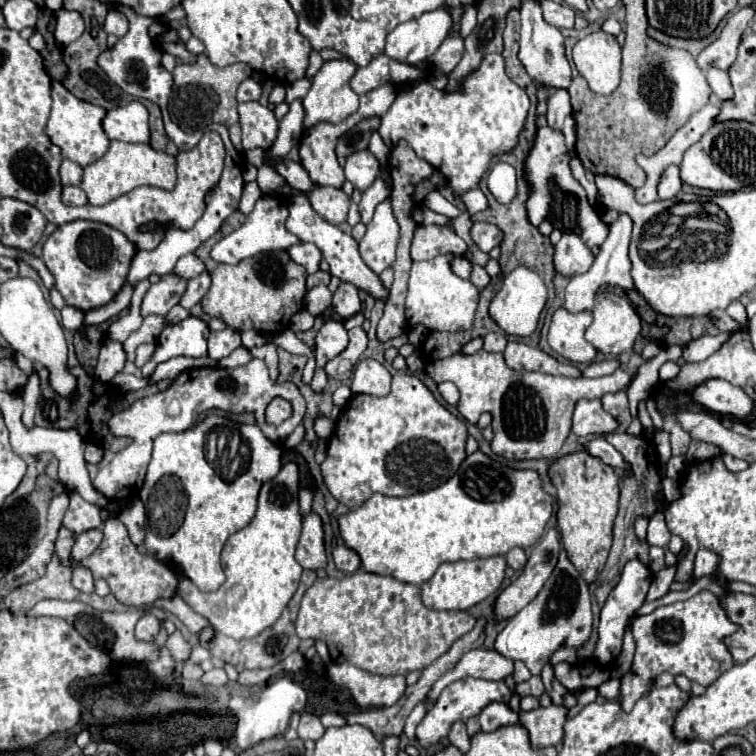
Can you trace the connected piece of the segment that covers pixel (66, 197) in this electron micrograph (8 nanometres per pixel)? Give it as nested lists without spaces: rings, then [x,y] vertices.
[[[64,186],[62,188],[62,202],[66,206],[82,206],[82,204],[88,204],[88,198],[80,186]]]

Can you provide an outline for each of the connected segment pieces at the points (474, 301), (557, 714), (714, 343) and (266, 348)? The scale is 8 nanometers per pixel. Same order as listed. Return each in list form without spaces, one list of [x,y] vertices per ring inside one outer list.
[[[436,256],[436,258],[426,260],[426,262],[412,262],[410,286],[408,286],[408,296],[406,296],[406,320],[410,326],[422,324],[429,331],[439,332],[469,330],[472,327],[478,306],[478,288],[470,280],[462,280],[456,274],[452,274],[448,260],[450,260],[450,256]]]
[[[550,704],[546,708],[520,712],[520,724],[528,728],[532,746],[538,746],[538,748],[556,746],[556,744],[560,744],[560,740],[564,736],[562,728],[568,718],[566,714],[568,714],[566,706]]]
[[[720,332],[716,336],[704,334],[684,346],[684,360],[686,362],[702,362],[708,356],[712,356],[728,338],[730,338],[730,332]]]
[[[268,338],[268,340],[266,340],[266,344],[252,348],[250,352],[252,352],[252,356],[266,360],[266,364],[268,364],[268,370],[270,370],[272,378],[276,380],[276,376],[278,376],[278,354],[276,354],[276,346],[274,346],[272,338]]]

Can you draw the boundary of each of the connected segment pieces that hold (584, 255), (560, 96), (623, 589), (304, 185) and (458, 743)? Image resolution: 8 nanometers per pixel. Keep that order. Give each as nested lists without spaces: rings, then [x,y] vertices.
[[[574,232],[562,234],[560,242],[556,244],[556,252],[554,252],[556,272],[564,276],[582,274],[592,266],[592,262],[594,262],[592,252],[584,246],[584,242]]]
[[[556,88],[548,100],[548,124],[554,130],[562,130],[564,118],[570,114],[570,96],[566,88]]]
[[[630,560],[622,574],[618,584],[612,588],[612,592],[606,598],[606,604],[600,610],[600,622],[598,622],[598,642],[596,642],[596,650],[594,650],[594,658],[598,664],[608,666],[612,660],[616,660],[616,656],[622,650],[622,636],[624,636],[624,626],[626,620],[644,604],[648,588],[652,584],[652,572],[648,566],[644,566],[640,560]]]
[[[282,160],[282,162],[276,162],[274,164],[274,170],[296,190],[300,192],[310,192],[316,184],[310,180],[308,172],[298,164],[298,162],[292,162],[292,160]]]
[[[458,720],[456,724],[452,724],[450,734],[448,734],[448,740],[450,740],[460,752],[468,752],[468,748],[470,748],[470,736],[468,736],[466,724],[464,724],[462,720]]]

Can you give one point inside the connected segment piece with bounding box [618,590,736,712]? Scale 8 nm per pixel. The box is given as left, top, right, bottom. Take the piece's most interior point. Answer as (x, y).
(685, 638)

